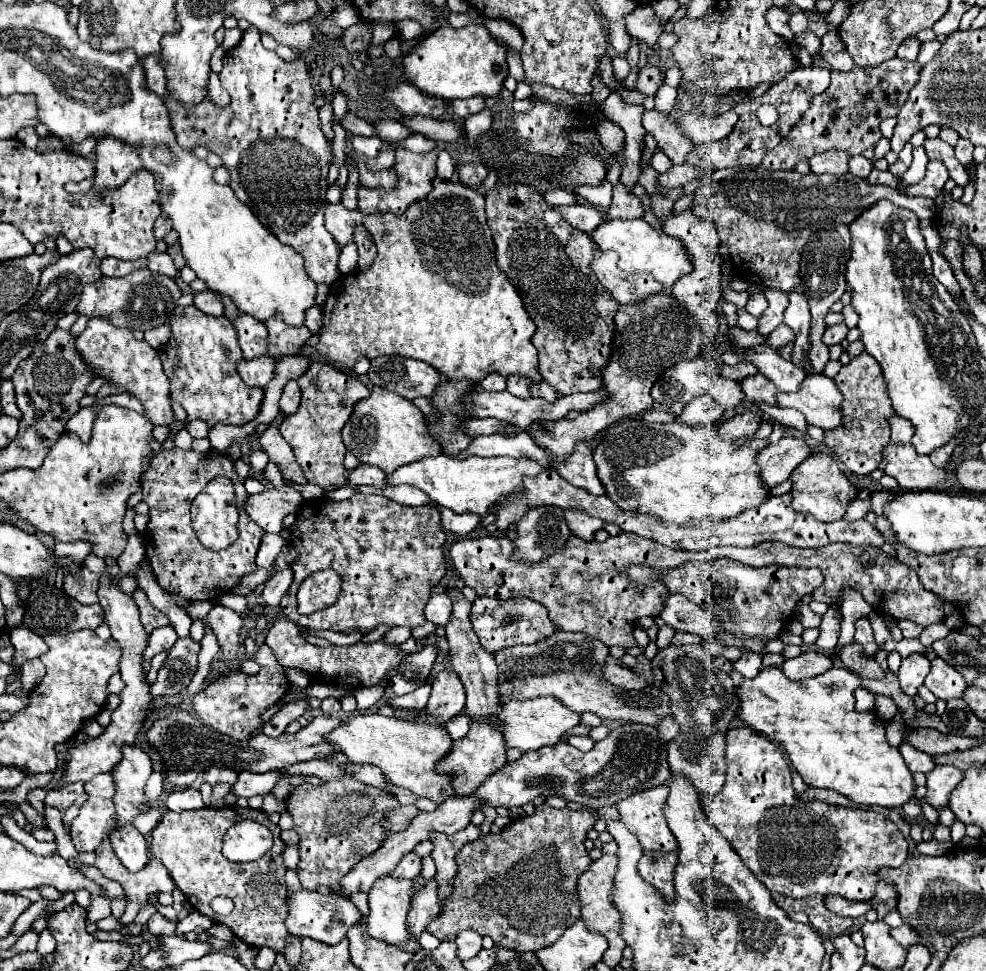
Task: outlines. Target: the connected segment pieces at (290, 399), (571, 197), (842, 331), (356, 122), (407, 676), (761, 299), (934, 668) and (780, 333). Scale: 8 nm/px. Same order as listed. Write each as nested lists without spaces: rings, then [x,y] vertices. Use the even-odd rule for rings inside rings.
[[[291,379],[291,381],[283,387],[283,395],[281,395],[279,407],[281,407],[283,413],[291,415],[291,413],[295,413],[295,409],[299,407],[299,401],[301,401],[299,383],[297,383],[297,379]]]
[[[547,189],[547,203],[551,203],[551,205],[577,205],[579,199],[575,193],[569,193],[565,189]]]
[[[839,323],[839,325],[831,325],[827,327],[827,331],[823,333],[823,343],[825,345],[835,345],[835,343],[841,343],[847,335],[847,325],[845,323]]]
[[[345,113],[343,119],[341,119],[341,125],[343,125],[349,133],[353,133],[353,135],[377,137],[375,125],[369,123],[369,121],[365,121],[365,119],[361,119],[361,117],[357,117],[357,115],[353,115],[353,113]]]
[[[427,645],[421,651],[409,653],[397,667],[393,675],[393,693],[395,695],[405,695],[415,691],[425,683],[425,679],[431,673],[431,667],[437,659],[437,647]]]
[[[765,295],[751,297],[751,299],[747,301],[747,307],[745,307],[745,309],[747,309],[747,311],[753,315],[753,317],[755,317],[755,313],[761,313],[761,311],[763,311],[761,307],[763,307],[763,309],[767,307],[767,299],[765,299]]]
[[[935,659],[931,663],[931,673],[925,677],[925,687],[943,701],[963,697],[963,691],[967,689],[967,681],[961,677],[957,669],[943,663],[943,659]]]
[[[782,323],[767,337],[765,344],[772,347],[782,347],[793,342],[794,338],[795,334],[792,329]]]

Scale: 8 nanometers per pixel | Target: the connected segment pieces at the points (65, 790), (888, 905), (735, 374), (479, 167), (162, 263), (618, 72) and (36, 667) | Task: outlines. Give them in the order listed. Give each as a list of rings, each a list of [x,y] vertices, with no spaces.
[[[69,783],[61,789],[53,789],[47,793],[43,805],[49,805],[49,807],[57,807],[59,811],[65,811],[67,807],[73,805],[75,799],[79,799],[81,795],[85,793],[85,787],[83,783]]]
[[[879,881],[877,889],[875,889],[875,895],[873,895],[873,899],[869,903],[879,913],[879,919],[883,919],[885,913],[897,905],[897,893],[895,893],[895,889],[891,885]]]
[[[743,361],[743,363],[737,363],[737,365],[733,365],[733,367],[723,367],[721,375],[723,375],[723,377],[731,377],[733,381],[743,381],[745,377],[755,375],[757,371],[759,371],[759,369],[757,369],[753,363]]]
[[[467,163],[467,165],[459,165],[457,173],[463,185],[477,187],[487,177],[487,167],[485,163]]]
[[[153,251],[147,259],[149,259],[149,269],[153,273],[163,273],[163,275],[173,277],[173,279],[177,277],[177,269],[175,269],[175,265],[173,265],[173,261],[171,261],[171,257],[167,253]]]
[[[623,56],[612,58],[613,72],[616,80],[624,80],[631,71],[631,66]]]
[[[39,658],[28,660],[21,666],[20,670],[21,689],[23,691],[31,691],[35,687],[35,683],[39,683],[41,677],[46,673],[45,666]]]

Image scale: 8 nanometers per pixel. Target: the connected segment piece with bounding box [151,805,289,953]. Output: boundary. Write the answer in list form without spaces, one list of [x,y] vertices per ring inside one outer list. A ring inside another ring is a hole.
[[[227,805],[223,809],[203,807],[197,811],[167,811],[155,831],[151,833],[151,857],[159,859],[175,885],[183,891],[187,901],[213,923],[227,925],[235,937],[247,945],[271,947],[275,953],[283,953],[285,939],[289,935],[285,927],[287,907],[287,887],[285,887],[285,865],[283,865],[283,847],[285,843],[279,837],[281,829],[267,821],[267,815],[261,809],[239,809]],[[243,819],[257,821],[273,833],[273,845],[263,857],[251,863],[231,863],[221,853],[221,843],[225,831]]]

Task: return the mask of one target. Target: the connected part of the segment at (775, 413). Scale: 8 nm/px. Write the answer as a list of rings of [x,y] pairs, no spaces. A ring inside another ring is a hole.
[[[761,405],[761,409],[775,421],[787,425],[787,427],[793,427],[801,433],[807,433],[807,427],[809,423],[805,423],[803,415],[799,415],[799,411],[793,411],[793,409],[781,409],[781,407],[769,407],[769,405]]]

